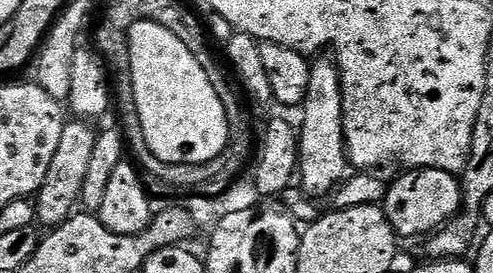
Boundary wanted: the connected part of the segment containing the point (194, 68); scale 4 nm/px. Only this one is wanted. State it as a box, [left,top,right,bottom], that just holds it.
[129,22,231,164]

